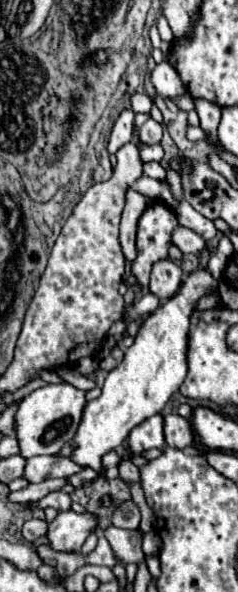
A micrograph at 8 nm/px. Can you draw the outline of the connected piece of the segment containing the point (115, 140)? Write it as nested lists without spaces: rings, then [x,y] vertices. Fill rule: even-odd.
[[[123,109],[121,115],[117,117],[117,121],[113,125],[113,131],[111,131],[111,137],[109,137],[109,153],[111,155],[115,155],[121,145],[131,141],[131,137],[133,137],[133,119],[135,119],[135,113],[131,109]]]

